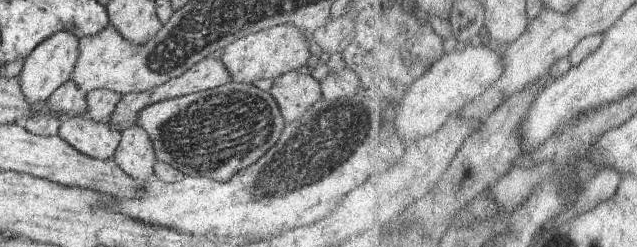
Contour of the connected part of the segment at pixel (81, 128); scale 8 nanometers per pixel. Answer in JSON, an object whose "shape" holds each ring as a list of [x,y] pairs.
{"shape":[[[88,115],[62,119],[58,136],[83,153],[95,159],[114,159],[120,142],[120,130],[104,122],[97,122]]]}

